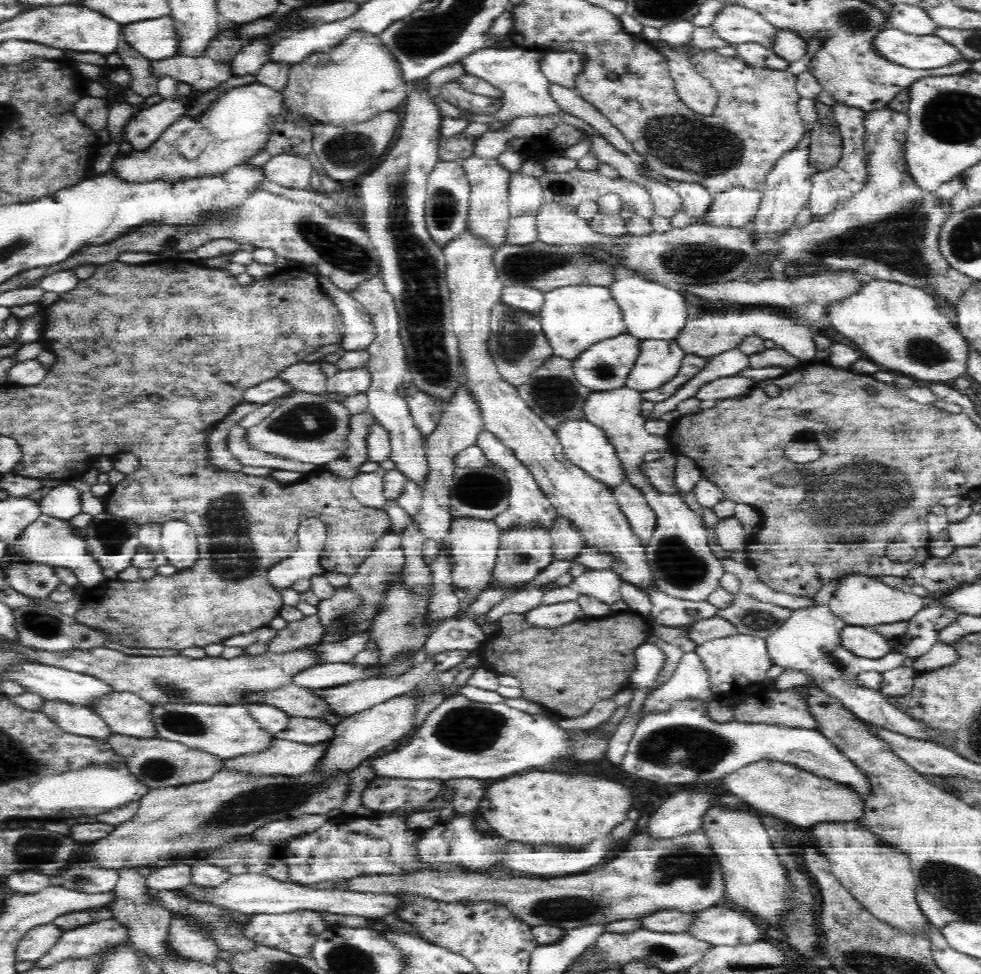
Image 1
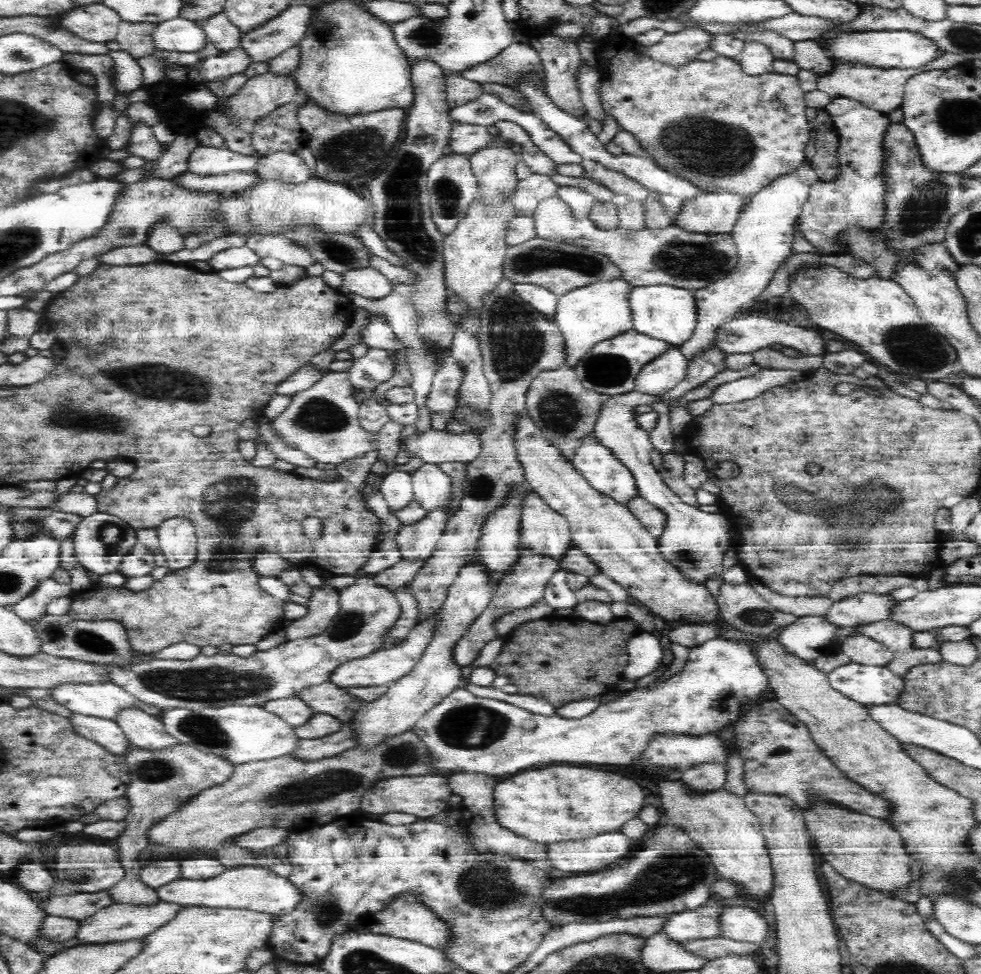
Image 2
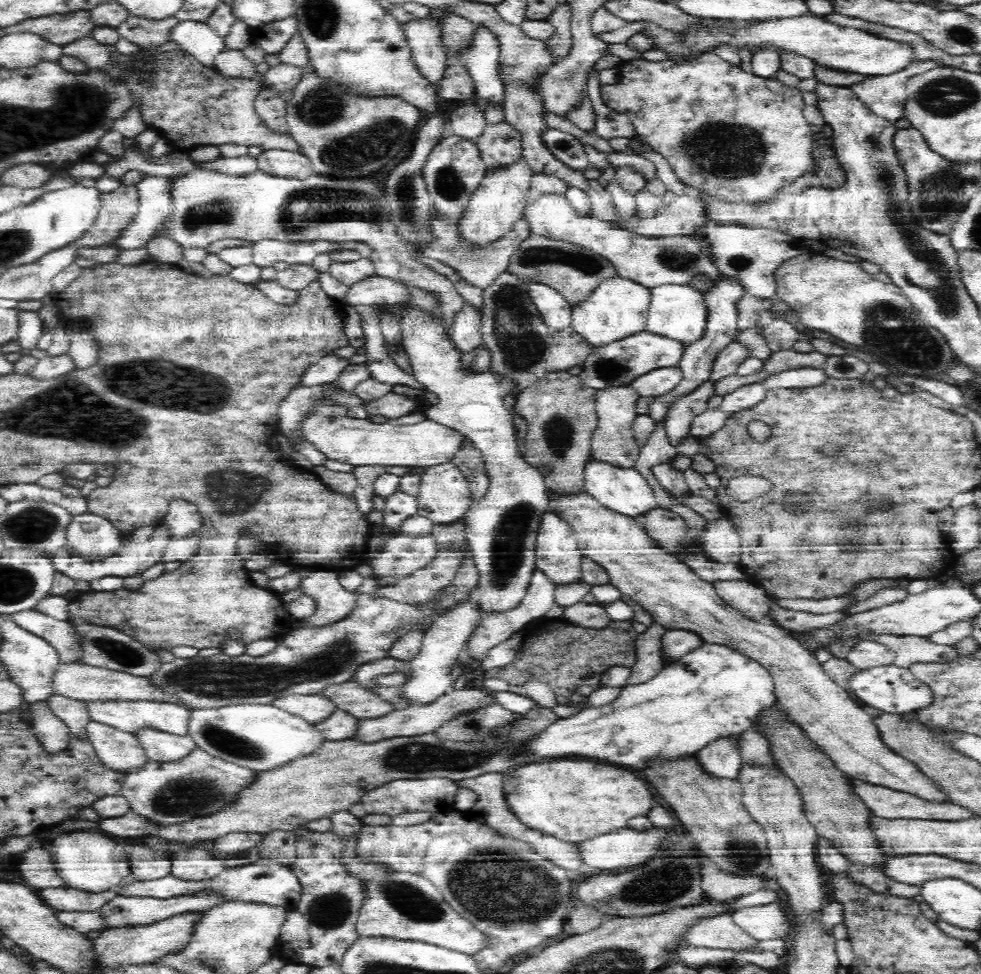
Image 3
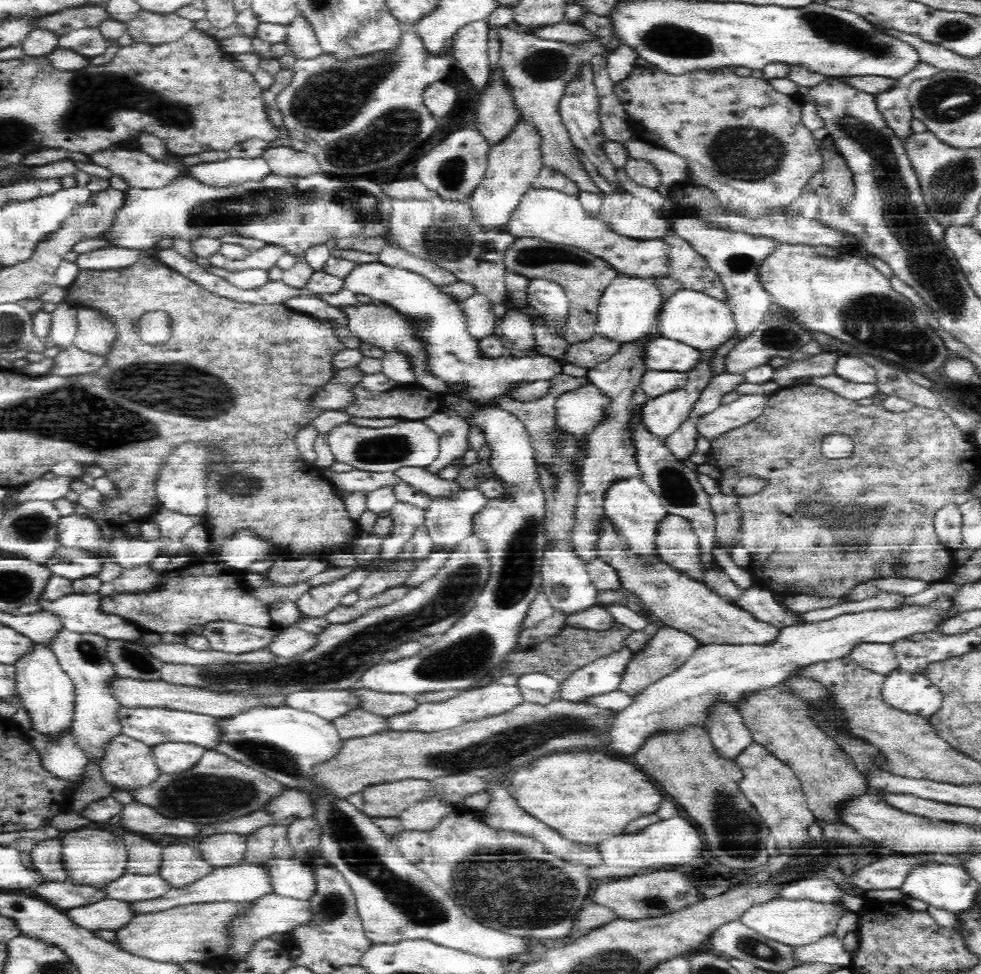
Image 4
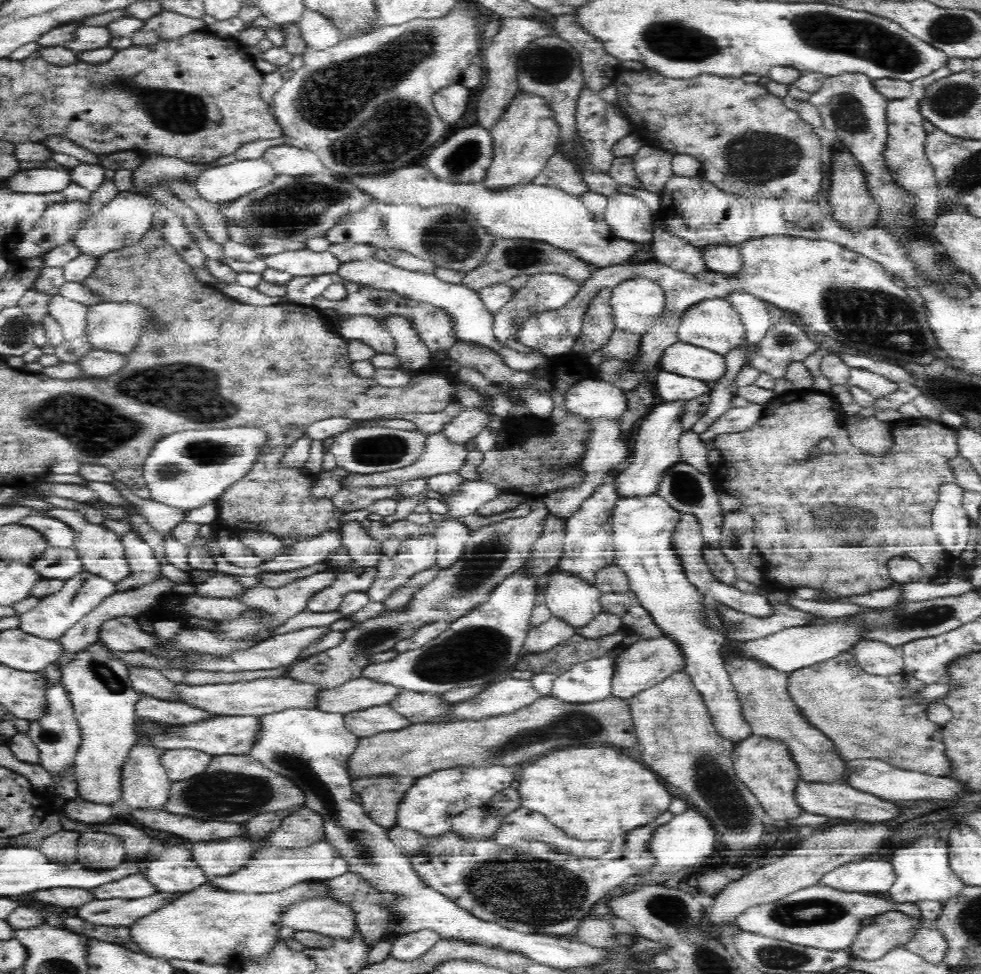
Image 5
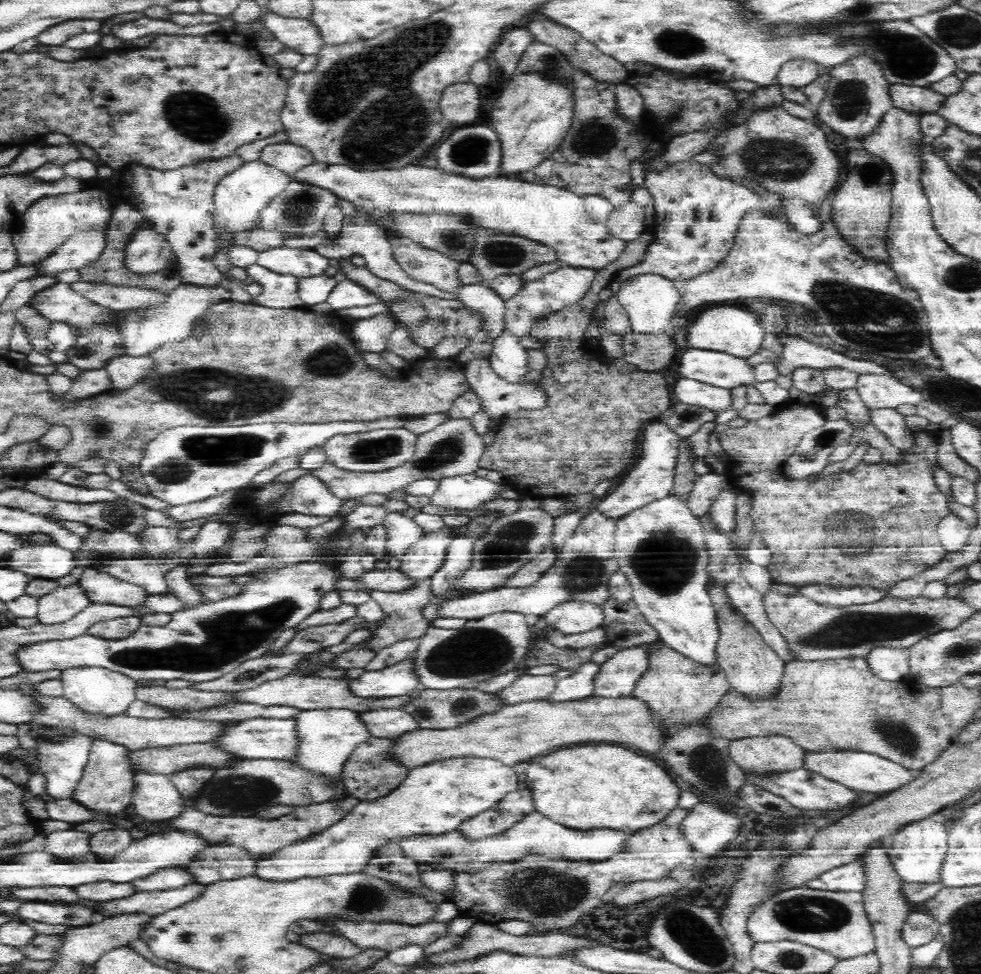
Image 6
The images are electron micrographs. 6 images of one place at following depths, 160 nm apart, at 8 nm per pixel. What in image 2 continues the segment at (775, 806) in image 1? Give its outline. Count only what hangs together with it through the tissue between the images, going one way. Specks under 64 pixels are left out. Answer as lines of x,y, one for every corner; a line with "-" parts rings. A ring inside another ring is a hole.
774,700
756,706
735,724
735,748
745,767
747,788
756,792
779,792
791,796
800,807
806,804
808,792
825,794
829,800
848,808
868,813
890,822
897,809
886,796
870,792
862,784
850,780
820,751
810,732

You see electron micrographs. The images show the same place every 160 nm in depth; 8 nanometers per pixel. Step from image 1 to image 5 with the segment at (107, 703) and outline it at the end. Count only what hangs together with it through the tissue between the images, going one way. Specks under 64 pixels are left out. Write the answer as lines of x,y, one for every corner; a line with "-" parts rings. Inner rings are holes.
171,750
161,758
161,766
168,778
176,782
204,775
212,760
212,756
195,750

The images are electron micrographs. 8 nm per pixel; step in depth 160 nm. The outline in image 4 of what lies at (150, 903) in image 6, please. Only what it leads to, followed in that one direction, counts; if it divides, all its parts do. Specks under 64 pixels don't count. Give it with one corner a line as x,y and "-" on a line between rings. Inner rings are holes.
102,900
92,906
72,908
66,912
70,918
88,930
114,930
126,926
137,914
133,903
122,900

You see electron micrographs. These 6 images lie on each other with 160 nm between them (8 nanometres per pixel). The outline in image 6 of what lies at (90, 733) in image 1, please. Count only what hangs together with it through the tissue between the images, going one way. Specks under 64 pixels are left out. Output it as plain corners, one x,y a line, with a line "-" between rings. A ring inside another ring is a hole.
135,774
134,806
148,820
174,820
190,806
166,776

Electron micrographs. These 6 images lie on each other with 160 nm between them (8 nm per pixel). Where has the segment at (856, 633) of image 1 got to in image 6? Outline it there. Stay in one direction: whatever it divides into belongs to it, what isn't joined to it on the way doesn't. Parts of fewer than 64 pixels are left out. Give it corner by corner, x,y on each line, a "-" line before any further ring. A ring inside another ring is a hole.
880,647
873,648
867,656
871,671
882,680
907,680
910,676
909,649

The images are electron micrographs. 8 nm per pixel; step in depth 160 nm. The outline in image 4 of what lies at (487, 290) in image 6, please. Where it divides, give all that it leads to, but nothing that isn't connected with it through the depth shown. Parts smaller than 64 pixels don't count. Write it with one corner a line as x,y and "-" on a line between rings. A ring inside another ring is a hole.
370,262
367,264
354,264
351,272
343,278
343,286
354,294
367,295
372,300
381,300
391,304
406,316
429,316
429,327
425,332
427,340
427,351
430,353
430,369
434,375
445,380
447,384
452,382
465,382
471,384
471,400
486,401
492,396
505,394
508,388
512,388
514,382
520,380
556,380
563,378
563,362
560,359
550,358
550,356
522,356
519,359
516,356
498,356
492,357
484,355
480,346
480,338
474,336
468,330
468,319
464,312
463,302
456,299
452,293
444,291
443,286
436,285
428,277
412,272
412,269
400,268
382,262

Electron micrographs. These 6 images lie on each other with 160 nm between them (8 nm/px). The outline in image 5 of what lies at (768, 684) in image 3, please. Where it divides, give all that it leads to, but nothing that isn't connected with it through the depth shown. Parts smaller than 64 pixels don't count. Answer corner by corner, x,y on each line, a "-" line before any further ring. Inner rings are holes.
830,625
829,627
792,627
776,632
776,634
753,641
745,641
741,646
745,654
763,660
768,666
789,673
796,668
804,668
816,664
820,660
832,658
838,654
852,651
852,644
856,640
856,629
844,625

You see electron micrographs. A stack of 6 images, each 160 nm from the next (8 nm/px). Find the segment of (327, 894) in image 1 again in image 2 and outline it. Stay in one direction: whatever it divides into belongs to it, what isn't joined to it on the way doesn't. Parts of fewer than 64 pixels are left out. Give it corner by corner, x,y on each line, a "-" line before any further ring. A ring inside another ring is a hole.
240,866
204,879
176,878
153,889
158,900
186,904
188,907
250,908
258,912
282,915
296,908
301,894
289,877
280,876
268,867

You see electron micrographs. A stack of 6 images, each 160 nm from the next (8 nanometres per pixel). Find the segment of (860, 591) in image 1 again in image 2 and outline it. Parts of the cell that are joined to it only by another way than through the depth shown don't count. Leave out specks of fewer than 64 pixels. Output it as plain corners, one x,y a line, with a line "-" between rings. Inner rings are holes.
859,594
854,598
834,601
829,611
822,617
822,622
834,628
846,627
876,622
888,619
888,612
893,600
888,595

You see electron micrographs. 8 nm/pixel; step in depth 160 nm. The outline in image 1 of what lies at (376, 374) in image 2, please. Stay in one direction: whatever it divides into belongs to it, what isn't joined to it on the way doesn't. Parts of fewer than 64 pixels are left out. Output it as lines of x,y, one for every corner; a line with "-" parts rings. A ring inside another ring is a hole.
366,364
338,371
338,374
329,377
325,387
328,392
339,392
344,395
366,393
372,379
370,365

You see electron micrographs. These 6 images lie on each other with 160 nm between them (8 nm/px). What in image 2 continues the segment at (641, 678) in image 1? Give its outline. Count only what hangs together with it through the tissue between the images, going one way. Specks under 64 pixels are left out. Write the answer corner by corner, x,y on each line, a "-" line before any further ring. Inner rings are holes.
638,630
628,641
629,663
623,668
621,678
639,678
656,670
662,664
664,649
653,633

